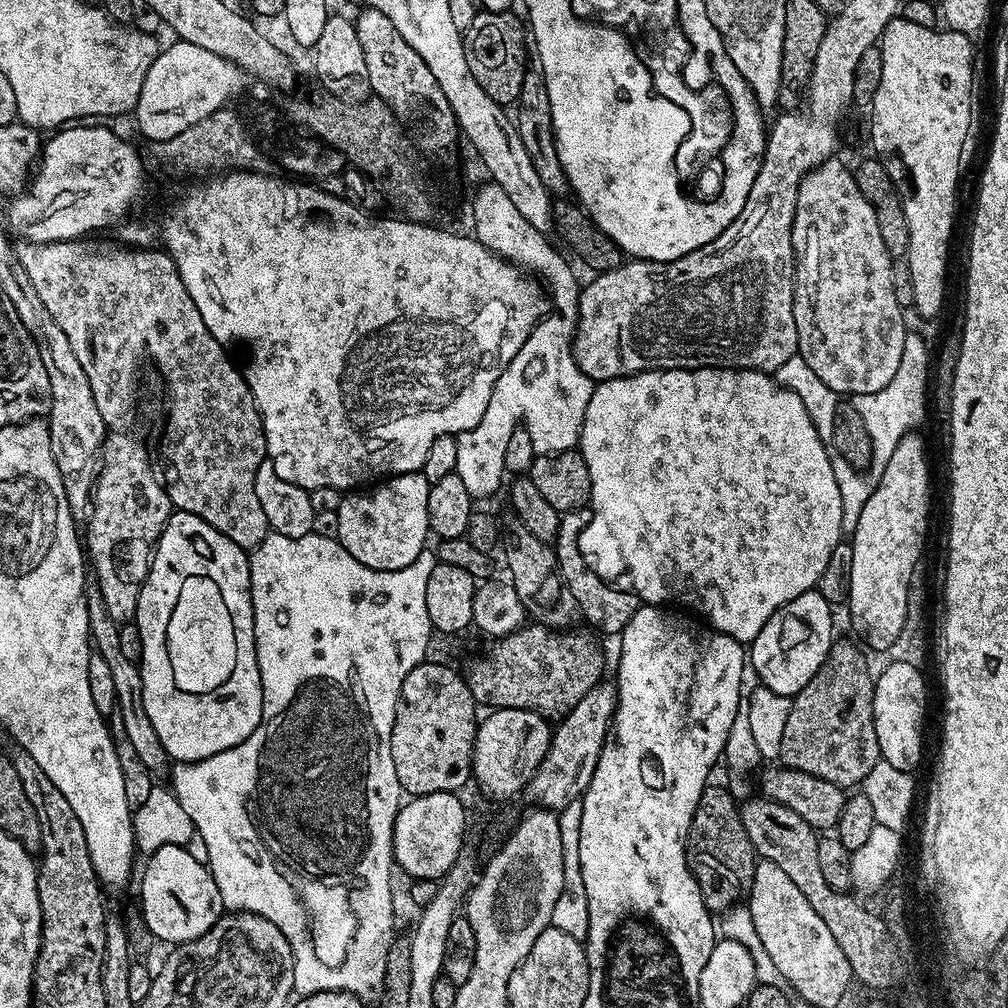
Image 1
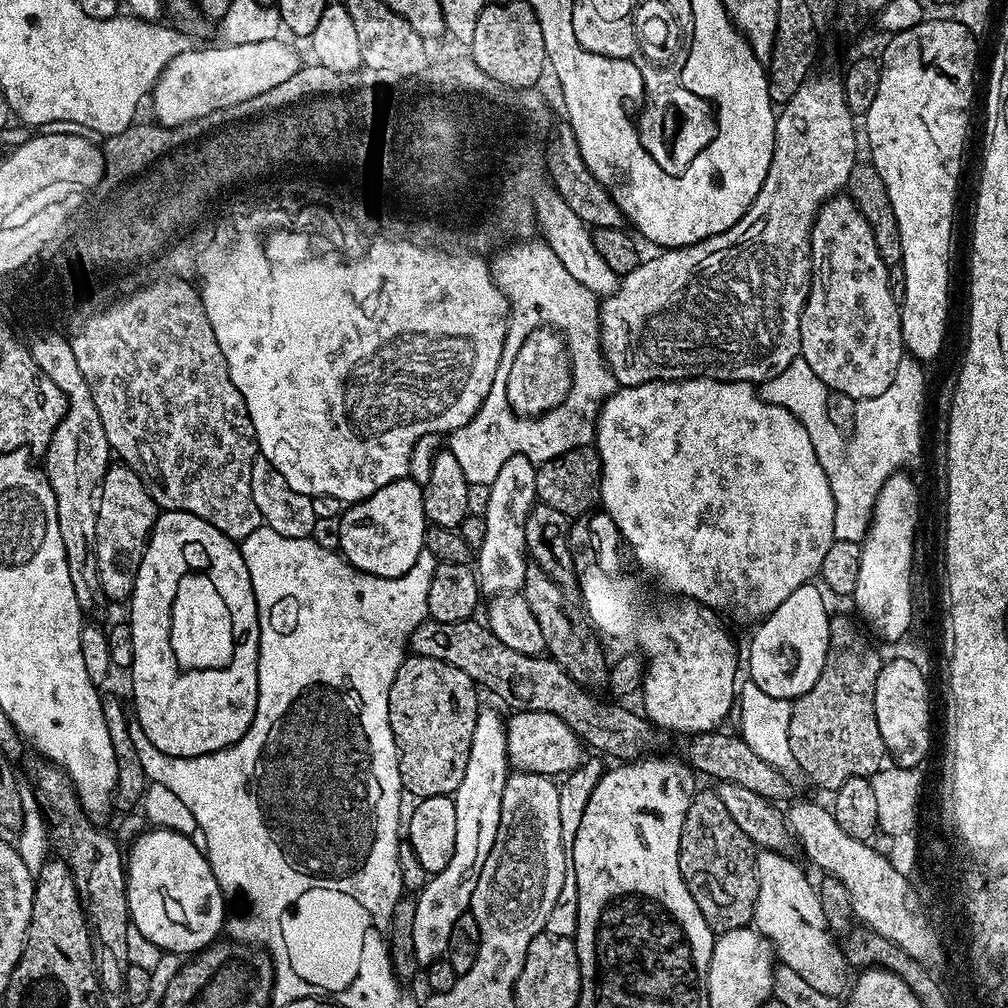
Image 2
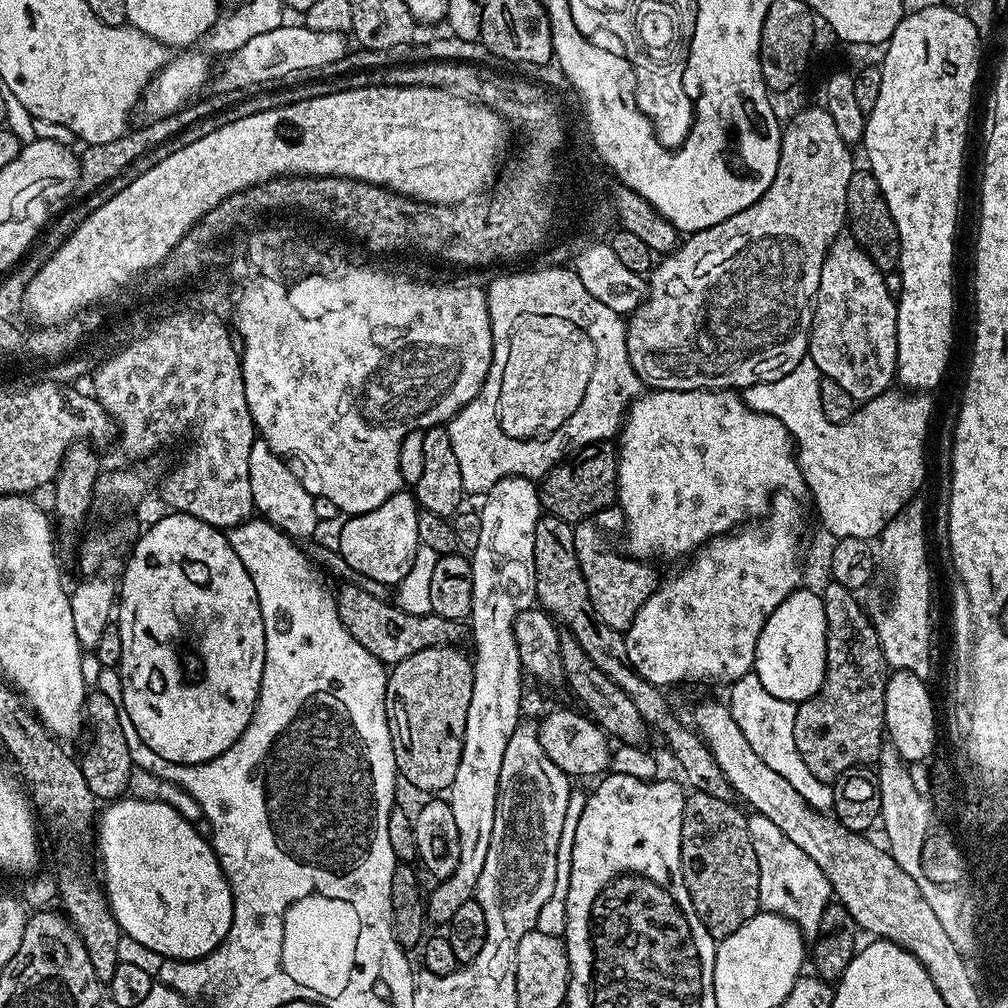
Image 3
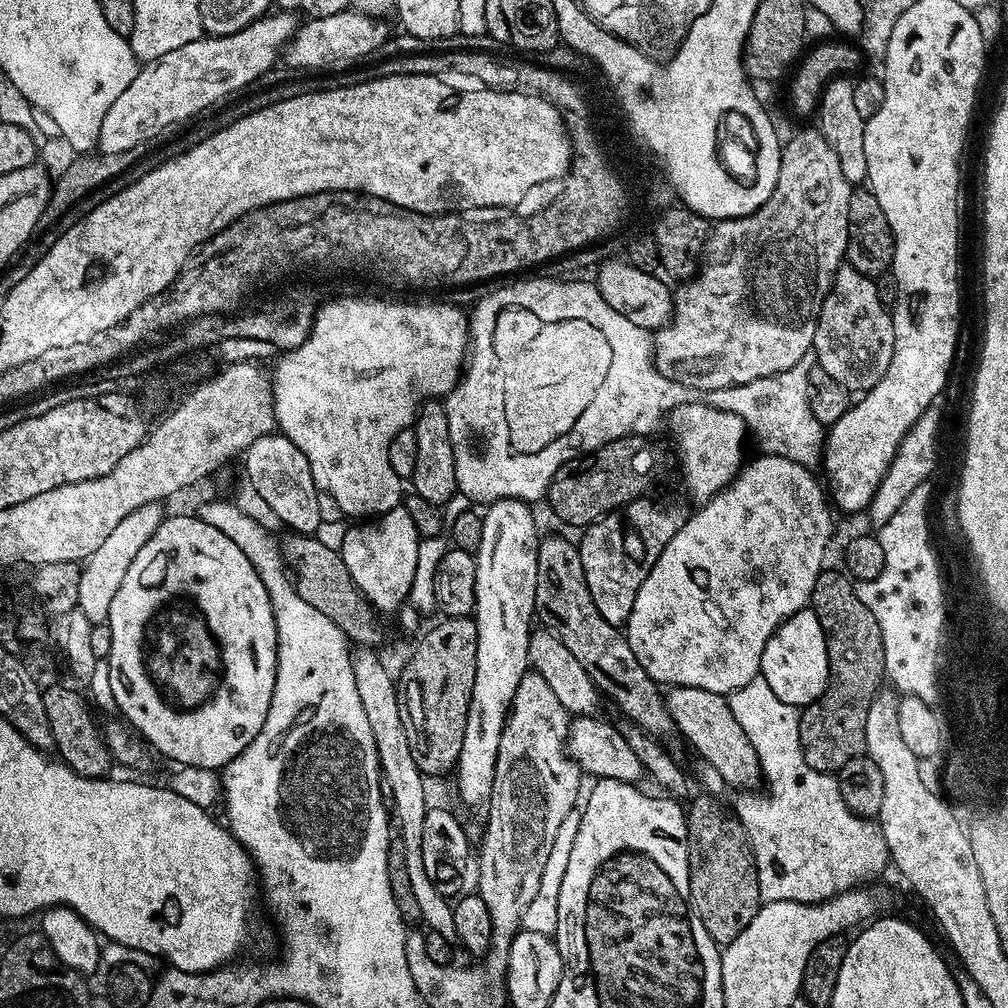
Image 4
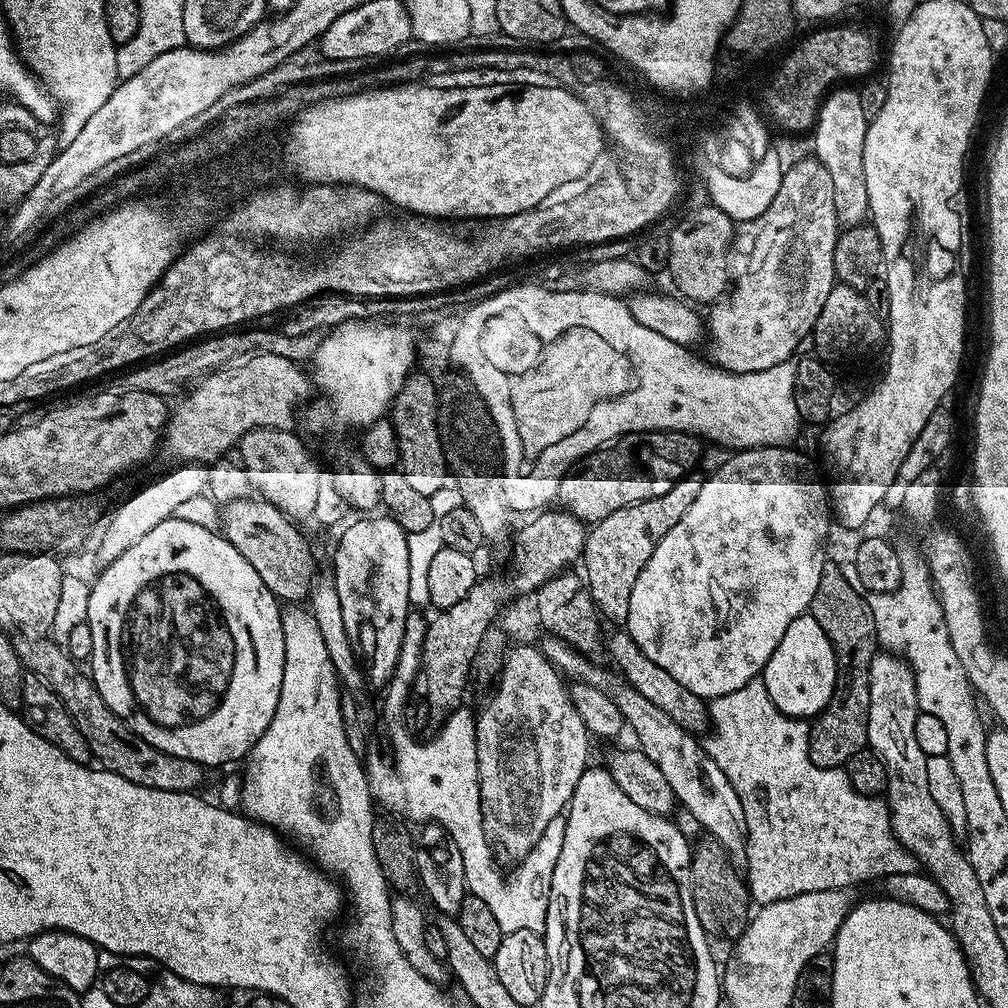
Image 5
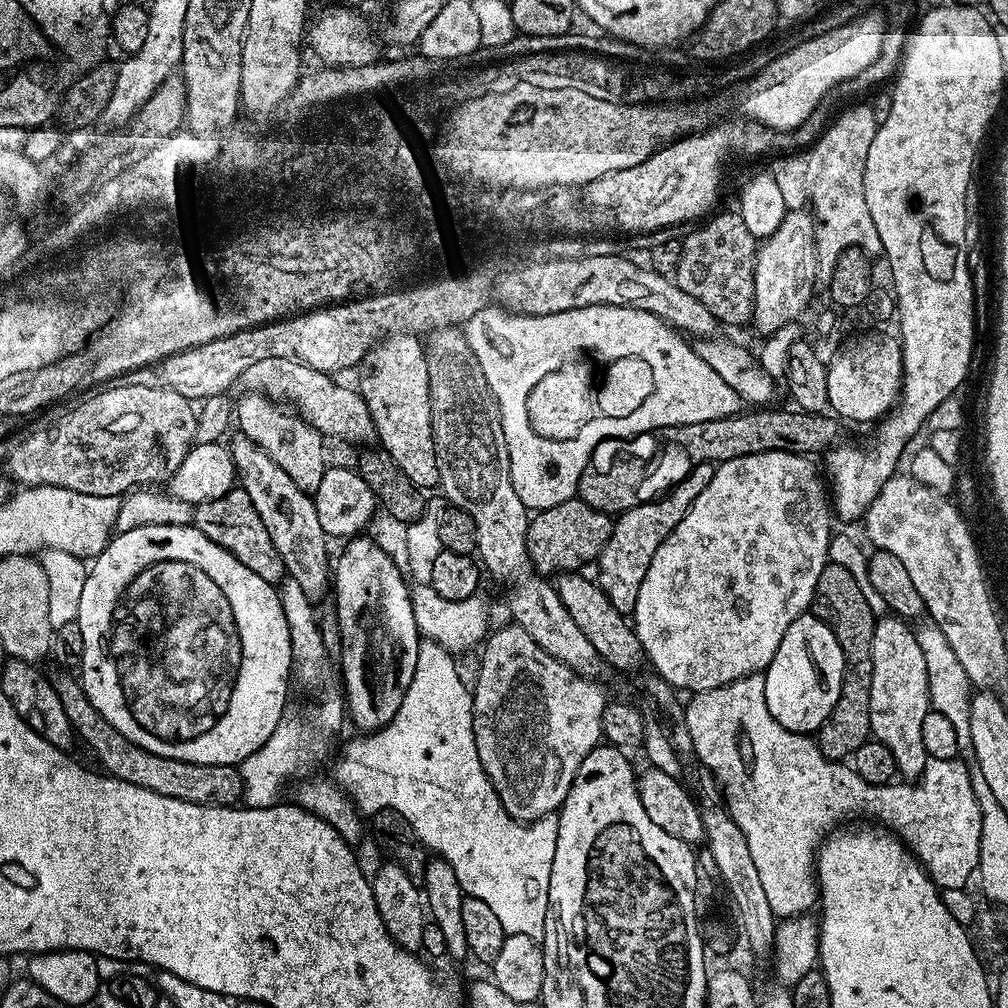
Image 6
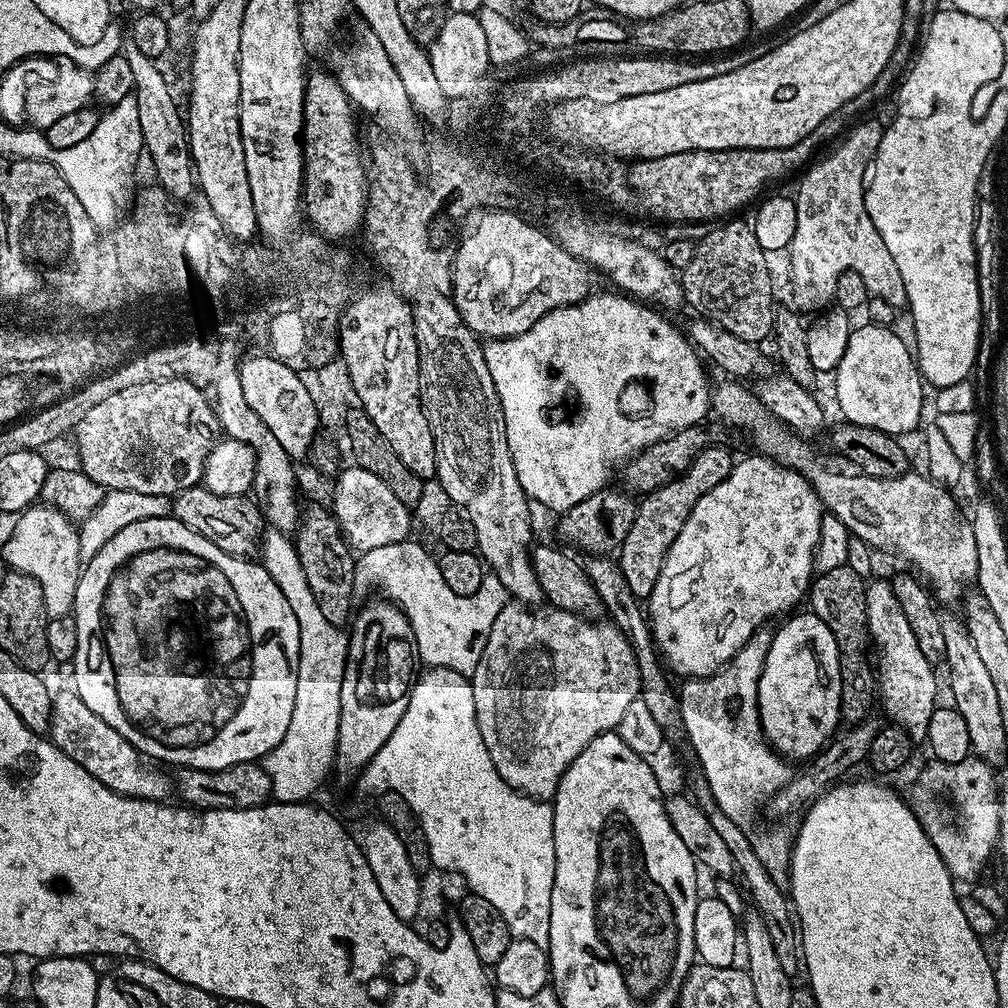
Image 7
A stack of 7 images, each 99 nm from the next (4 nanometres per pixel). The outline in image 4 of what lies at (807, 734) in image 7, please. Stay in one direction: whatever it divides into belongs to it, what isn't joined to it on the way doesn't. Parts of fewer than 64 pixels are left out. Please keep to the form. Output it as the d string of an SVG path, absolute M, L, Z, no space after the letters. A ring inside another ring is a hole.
M811 607L795 612L776 627L770 642L766 642L766 650L762 650L760 675L770 682L770 690L774 690L774 694L787 704L807 706L824 693L828 685L826 638Z

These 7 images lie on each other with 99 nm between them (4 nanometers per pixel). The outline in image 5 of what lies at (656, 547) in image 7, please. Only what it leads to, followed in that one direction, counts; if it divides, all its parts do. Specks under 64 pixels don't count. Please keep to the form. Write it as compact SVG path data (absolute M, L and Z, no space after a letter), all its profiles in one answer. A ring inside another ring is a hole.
M696 474L681 476L679 482L666 494L658 498L650 498L646 502L638 502L630 506L622 506L622 510L614 510L614 514L606 514L596 524L588 528L588 537L584 543L582 557L582 575L588 586L597 613L605 621L613 620L613 625L625 623L630 614L630 593L634 590L634 582L638 582L638 574L642 574L642 566L650 562L650 554L654 554L654 546L686 514L690 502L698 498L698 490L702 490L704 480Z

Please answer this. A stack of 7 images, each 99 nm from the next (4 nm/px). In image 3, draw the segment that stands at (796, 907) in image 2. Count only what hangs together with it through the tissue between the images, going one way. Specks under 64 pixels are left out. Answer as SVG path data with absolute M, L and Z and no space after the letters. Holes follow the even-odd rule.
M752 814L747 819L750 839L758 858L761 909L786 917L799 926L805 937L815 937L824 908L834 896L826 874L822 874L822 870L818 870L818 862L814 862L810 854L798 850L798 846L794 846L794 842L790 842L790 838L770 822L770 818Z

